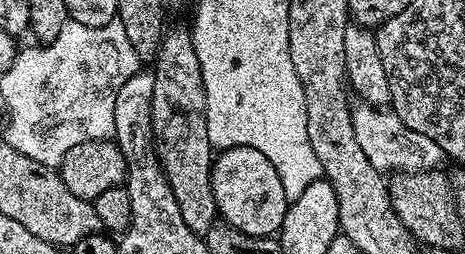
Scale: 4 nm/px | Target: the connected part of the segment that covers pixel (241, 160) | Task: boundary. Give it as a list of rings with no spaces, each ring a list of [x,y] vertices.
[[[225,147],[213,158],[212,192],[217,216],[234,229],[250,233],[250,237],[275,236],[286,217],[290,202],[286,197],[286,189],[282,189],[282,177],[278,177],[278,169],[274,169],[274,165],[270,165],[270,161],[266,161],[266,156],[258,153],[258,149],[249,147]]]

